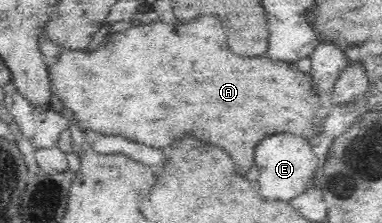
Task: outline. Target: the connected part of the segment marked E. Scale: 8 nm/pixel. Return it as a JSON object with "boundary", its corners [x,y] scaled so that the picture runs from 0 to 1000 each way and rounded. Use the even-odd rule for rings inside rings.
{"boundary":[[[707,610],[681,637],[681,664],[670,664],[670,744],[681,762],[681,852],[686,879],[707,897],[764,897],[785,870],[796,870],[806,843],[822,834],[822,780],[838,744],[827,726],[827,695],[812,673],[804,628],[785,628],[775,610]]]}

